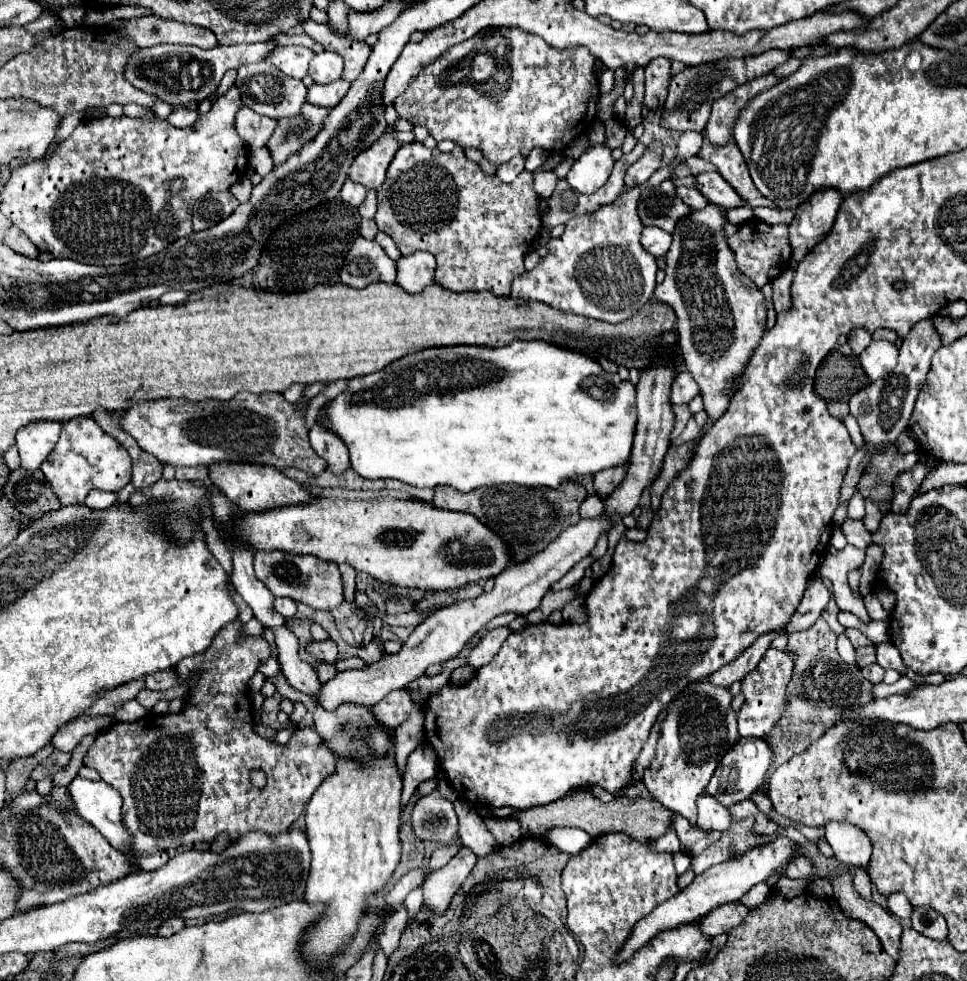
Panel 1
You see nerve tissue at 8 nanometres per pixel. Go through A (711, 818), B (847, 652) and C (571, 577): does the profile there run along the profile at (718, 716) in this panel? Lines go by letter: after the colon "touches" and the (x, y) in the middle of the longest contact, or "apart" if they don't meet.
A: touches (696, 807)
B: apart
C: apart

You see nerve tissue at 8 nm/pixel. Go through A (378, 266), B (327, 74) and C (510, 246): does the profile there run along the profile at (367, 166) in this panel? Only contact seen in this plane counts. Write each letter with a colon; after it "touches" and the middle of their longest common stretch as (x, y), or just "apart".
A: apart
B: apart
C: touches (388, 167)

